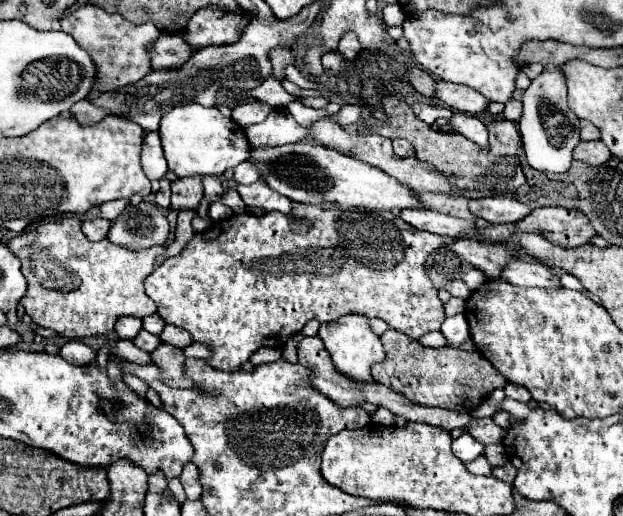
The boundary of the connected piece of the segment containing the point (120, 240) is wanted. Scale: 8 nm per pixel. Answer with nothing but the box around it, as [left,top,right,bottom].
[108,201,168,251]

